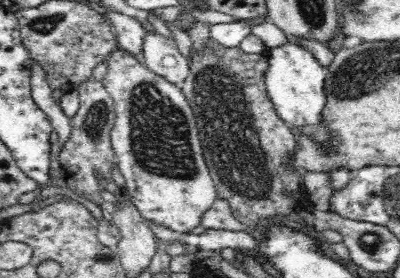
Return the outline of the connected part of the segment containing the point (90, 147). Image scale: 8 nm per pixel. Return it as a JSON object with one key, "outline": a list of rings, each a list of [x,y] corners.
{"outline":[[[94,77],[83,81],[76,89],[80,103],[79,109],[75,117],[71,119],[70,139],[59,151],[58,157],[61,167],[51,170],[51,175],[55,179],[60,178],[61,181],[65,181],[70,186],[70,190],[80,196],[100,204],[104,201],[99,197],[99,192],[102,189],[98,186],[96,178],[92,176],[92,170],[97,168],[103,172],[105,177],[111,179],[108,160],[111,157],[115,160],[115,153],[110,147],[109,139],[115,122],[115,105],[103,82]]]}

